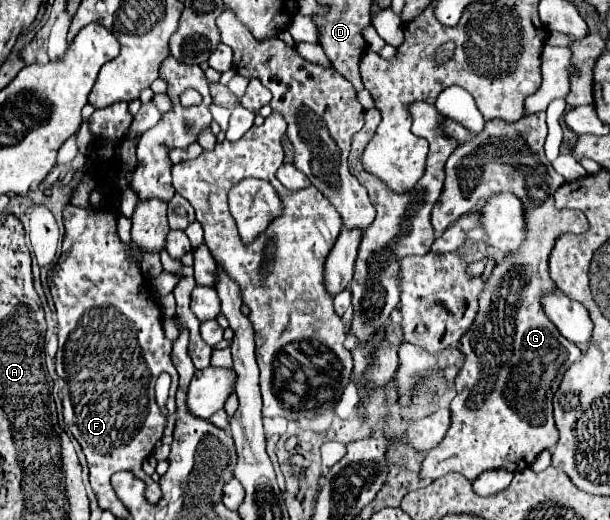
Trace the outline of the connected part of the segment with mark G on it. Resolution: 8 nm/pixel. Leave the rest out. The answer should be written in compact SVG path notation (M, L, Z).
M538 111L526 115L514 123L506 123L504 119L490 119L482 133L466 145L458 147L448 163L446 163L446 181L438 203L432 209L432 227L436 235L442 235L448 225L454 223L464 211L474 211L480 199L488 199L498 193L514 193L522 199L528 221L528 235L522 247L496 263L492 275L486 281L486 291L480 297L478 315L470 327L470 331L460 341L460 351L466 355L466 361L456 377L456 397L450 403L452 409L452 425L444 439L428 451L422 461L422 477L438 479L450 471L462 473L468 481L474 481L480 473L490 469L506 469L520 471L534 463L542 449L550 449L558 441L558 429L552 419L552 395L556 393L562 375L566 369L580 357L580 349L562 339L558 329L550 323L540 307L540 295L554 287L548 275L548 255L552 251L554 239L564 233L582 233L586 231L586 215L580 211L558 211L554 207L554 193L564 183L564 177L556 173L552 163L546 159L544 141L546 141L546 111Z

